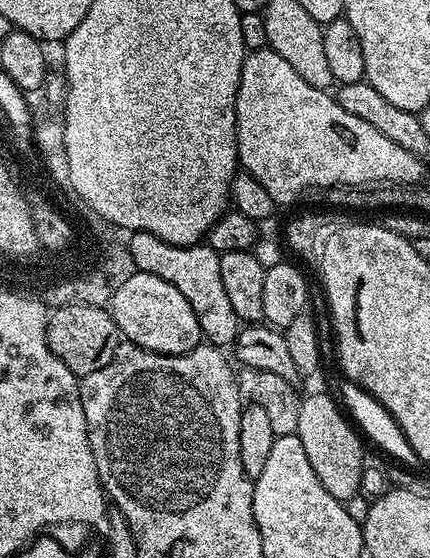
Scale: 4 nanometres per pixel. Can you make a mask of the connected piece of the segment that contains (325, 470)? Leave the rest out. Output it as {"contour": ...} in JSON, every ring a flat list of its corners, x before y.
{"contour":[[306,394,301,400,296,434,299,441,303,441,307,461,311,461,315,477,319,477,319,485,323,485,331,497,344,501,359,493,359,477,363,477,363,457,367,447,342,404,334,396,333,399,329,395]]}

